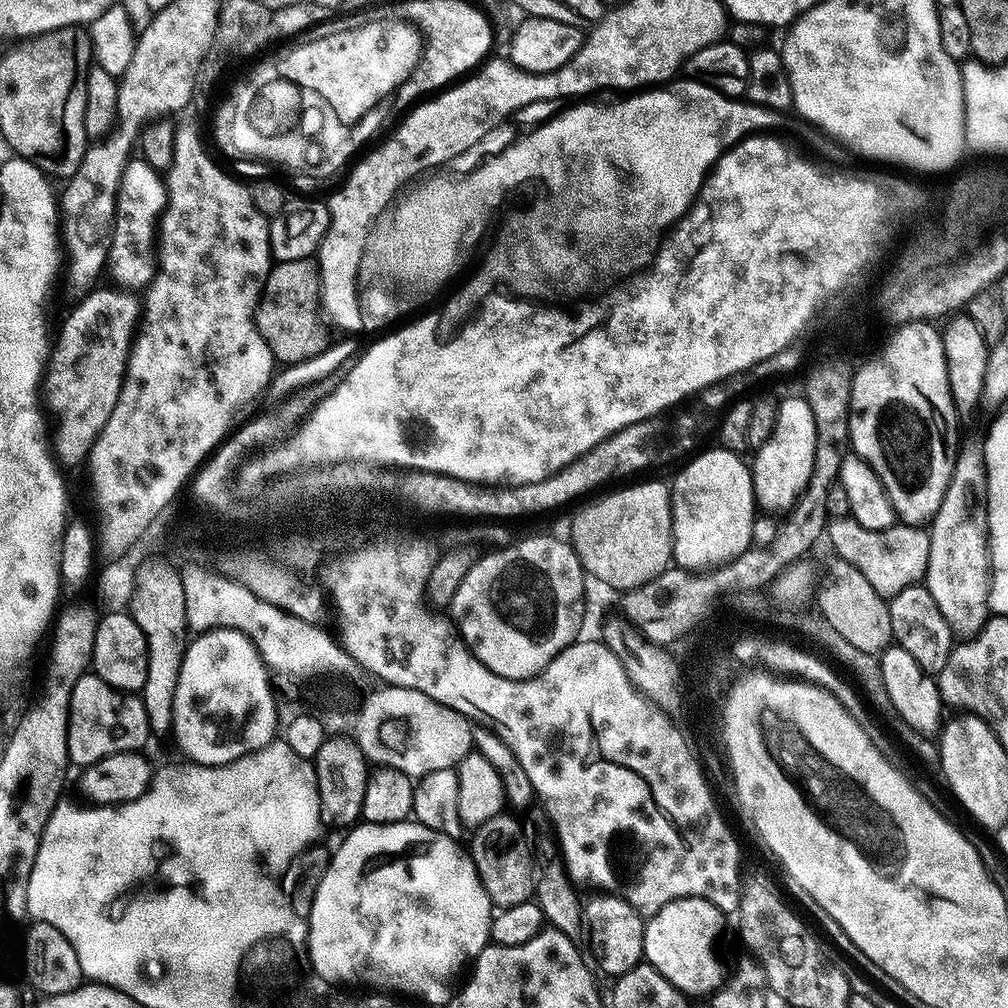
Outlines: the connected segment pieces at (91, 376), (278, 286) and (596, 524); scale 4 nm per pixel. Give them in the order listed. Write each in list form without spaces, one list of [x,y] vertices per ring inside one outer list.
[[[97,287],[64,320],[42,377],[42,404],[52,415],[50,448],[61,465],[83,465],[118,402],[141,301],[131,291]]]
[[[310,258],[281,260],[268,271],[255,322],[272,356],[281,365],[299,365],[329,348],[328,330],[322,324],[320,288],[319,265]]]
[[[648,480],[645,484],[632,484],[629,488],[620,488],[617,492],[612,492],[609,496],[604,496],[601,500],[596,500],[593,504],[588,504],[576,517],[572,520],[572,536],[570,535],[570,543],[576,549],[580,564],[584,567],[587,575],[594,578],[602,578],[602,582],[609,583],[619,590],[631,590],[640,588],[646,582],[650,582],[654,578],[658,578],[658,574],[662,574],[673,563],[672,558],[672,497],[670,488],[667,483],[663,484],[660,480]]]

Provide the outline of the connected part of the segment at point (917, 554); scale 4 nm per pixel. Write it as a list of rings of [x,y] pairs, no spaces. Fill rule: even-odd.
[[[854,519],[832,520],[826,529],[826,540],[845,564],[851,564],[885,598],[897,596],[902,590],[921,583],[928,574],[930,535],[923,527],[897,522],[886,530],[866,530]]]

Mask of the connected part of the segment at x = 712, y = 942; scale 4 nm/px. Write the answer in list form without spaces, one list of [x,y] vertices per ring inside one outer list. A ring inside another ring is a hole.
[[[685,896],[683,900],[675,900],[664,904],[657,912],[647,917],[644,925],[644,960],[662,974],[680,992],[689,997],[707,997],[716,991],[726,979],[726,971],[716,957],[716,943],[720,940],[720,931],[724,928],[725,913],[720,912],[709,900],[700,900],[697,896]]]

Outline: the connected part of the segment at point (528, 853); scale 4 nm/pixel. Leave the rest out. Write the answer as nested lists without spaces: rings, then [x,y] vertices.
[[[501,814],[490,818],[490,822],[486,822],[471,833],[470,855],[476,873],[497,909],[518,906],[522,902],[532,900],[534,896],[532,891],[534,852],[521,821],[519,824],[515,819],[519,820],[515,815]]]

